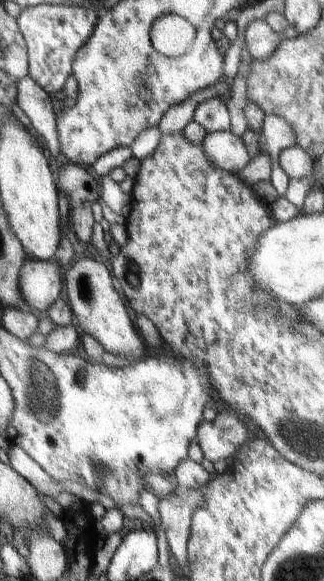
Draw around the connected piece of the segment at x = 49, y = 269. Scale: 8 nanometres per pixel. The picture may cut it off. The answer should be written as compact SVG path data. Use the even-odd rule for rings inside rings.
M55 257L49 261L28 258L20 271L19 291L29 307L46 312L55 303L64 287L60 279L62 271Z

